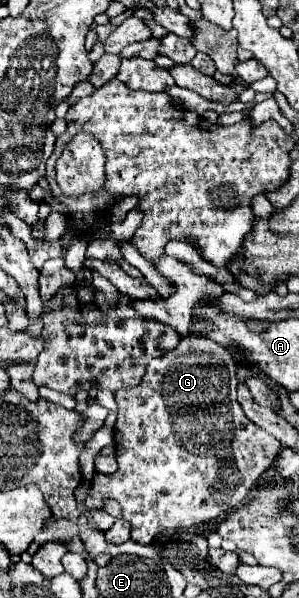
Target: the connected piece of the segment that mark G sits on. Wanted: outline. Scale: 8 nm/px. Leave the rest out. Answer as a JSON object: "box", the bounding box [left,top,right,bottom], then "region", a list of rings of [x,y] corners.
{"box":[85,333,281,545],"region":[[[201,333],[183,337],[173,351],[167,351],[165,355],[153,359],[147,365],[147,371],[145,371],[145,375],[143,375],[143,379],[141,379],[141,383],[137,387],[121,387],[117,391],[117,407],[119,407],[119,415],[117,415],[117,423],[115,423],[115,449],[117,449],[119,469],[113,475],[97,473],[93,477],[93,481],[91,481],[93,485],[91,485],[89,497],[85,501],[85,507],[87,509],[101,507],[101,501],[105,497],[111,497],[111,499],[119,501],[123,519],[127,519],[131,523],[131,539],[137,541],[137,543],[143,543],[143,545],[149,545],[151,539],[155,539],[155,537],[159,537],[159,535],[163,535],[167,531],[185,531],[189,527],[195,527],[195,525],[201,525],[201,523],[209,523],[209,521],[215,521],[215,519],[223,517],[227,513],[227,509],[237,507],[247,497],[247,493],[251,491],[251,487],[255,485],[259,475],[269,467],[269,463],[273,461],[273,457],[281,449],[281,443],[275,437],[271,437],[267,431],[263,431],[261,427],[257,427],[255,423],[251,423],[245,417],[245,413],[243,413],[243,409],[241,409],[241,405],[237,401],[235,361],[231,359],[231,355],[227,355],[227,351],[223,351],[221,345],[217,345],[215,341],[211,341],[209,337],[205,337]]]}

